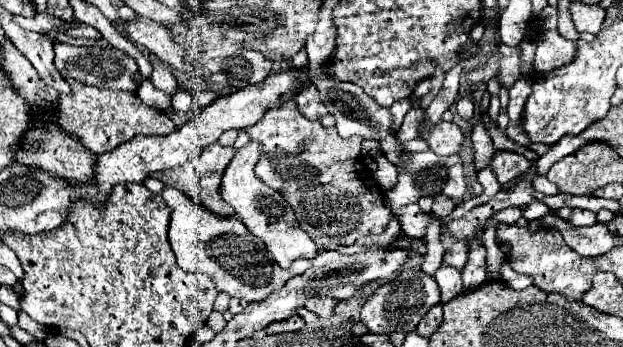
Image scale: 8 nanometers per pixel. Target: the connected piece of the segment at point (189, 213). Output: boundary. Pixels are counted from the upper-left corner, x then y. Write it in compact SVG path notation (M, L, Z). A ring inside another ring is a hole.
M172 186L162 190L162 198L172 208L168 240L176 254L178 266L188 272L208 274L216 288L228 296L244 298L246 302L262 302L268 298L268 294L280 290L288 278L303 274L311 266L309 260L302 258L296 260L290 270L282 270L272 256L268 256L264 244L260 244L260 240L256 240L256 236L252 236L252 232L248 232L248 228L244 228L236 216L220 218L196 204L196 200L188 200L188 196Z

